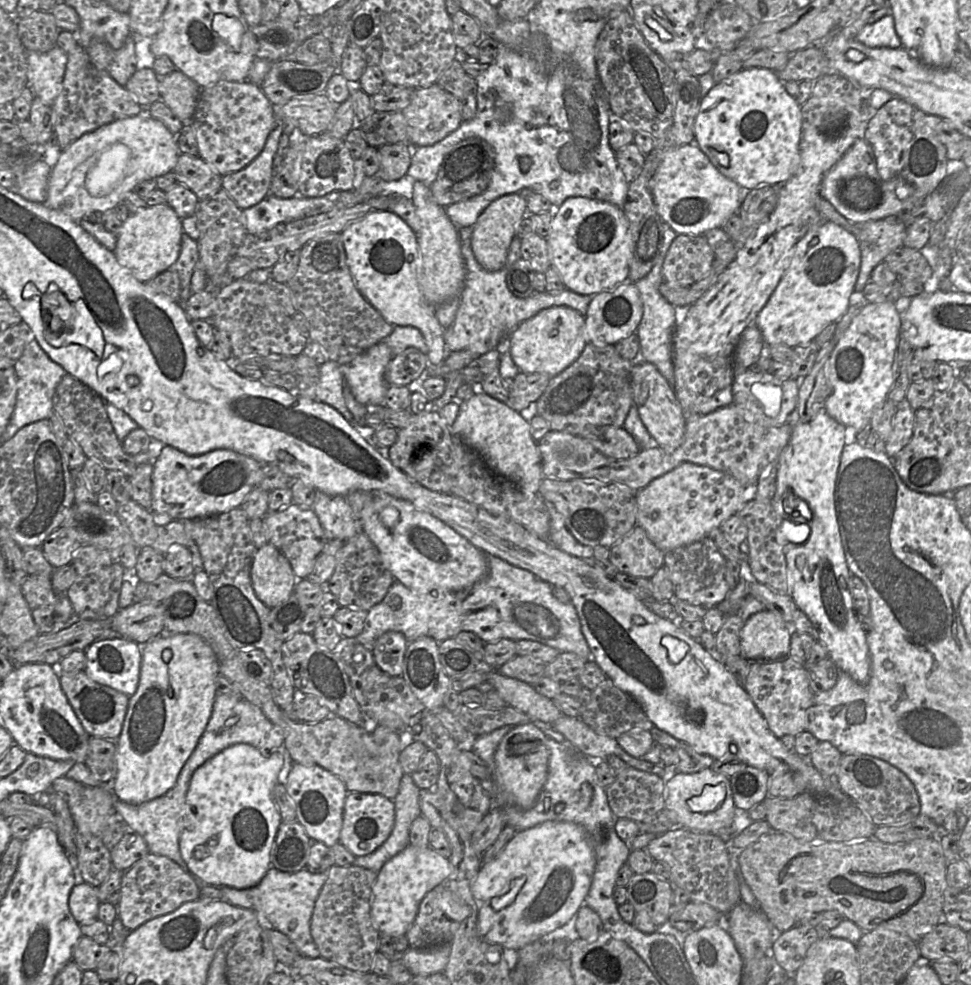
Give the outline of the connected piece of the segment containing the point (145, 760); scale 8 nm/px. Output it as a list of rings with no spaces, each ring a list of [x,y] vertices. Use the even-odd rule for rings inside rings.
[[[184,633],[159,635],[146,644],[140,645],[142,646],[142,664],[139,685],[136,693],[129,699],[123,727],[118,739],[116,740],[117,774],[112,788],[113,794],[118,799],[131,804],[141,804],[158,798],[167,793],[175,785],[182,767],[197,746],[199,739],[201,738],[211,718],[214,701],[217,695],[215,682],[218,675],[220,675],[219,662],[215,652],[212,647],[198,635]]]

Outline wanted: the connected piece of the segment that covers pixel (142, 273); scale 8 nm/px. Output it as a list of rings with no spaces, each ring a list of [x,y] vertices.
[[[168,204],[147,205],[133,212],[122,223],[114,254],[117,261],[129,269],[138,281],[147,283],[158,274],[169,270],[176,262],[181,249],[182,234],[181,219]]]

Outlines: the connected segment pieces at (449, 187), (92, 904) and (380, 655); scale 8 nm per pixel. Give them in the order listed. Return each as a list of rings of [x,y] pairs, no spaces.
[[[477,137],[460,141],[446,154],[437,178],[430,186],[434,200],[442,207],[446,207],[481,194],[490,183],[494,167],[495,152],[488,142]]]
[[[86,882],[75,884],[68,898],[69,910],[80,925],[97,919],[100,903],[97,888]]]
[[[387,631],[374,643],[372,653],[376,664],[390,676],[401,676],[408,640],[398,631]]]

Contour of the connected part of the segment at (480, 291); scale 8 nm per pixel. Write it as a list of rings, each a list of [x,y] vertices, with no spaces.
[[[514,237],[509,246],[505,265],[497,271],[484,269],[476,260],[471,249],[470,239],[460,240],[461,254],[464,259],[466,278],[459,293],[459,306],[453,323],[444,330],[445,346],[450,351],[468,350],[478,356],[496,349],[508,340],[511,332],[541,310],[552,306],[566,306],[585,316],[592,296],[581,295],[565,289],[558,294],[534,292],[526,298],[515,297],[507,288],[508,269],[521,258],[521,239]]]

